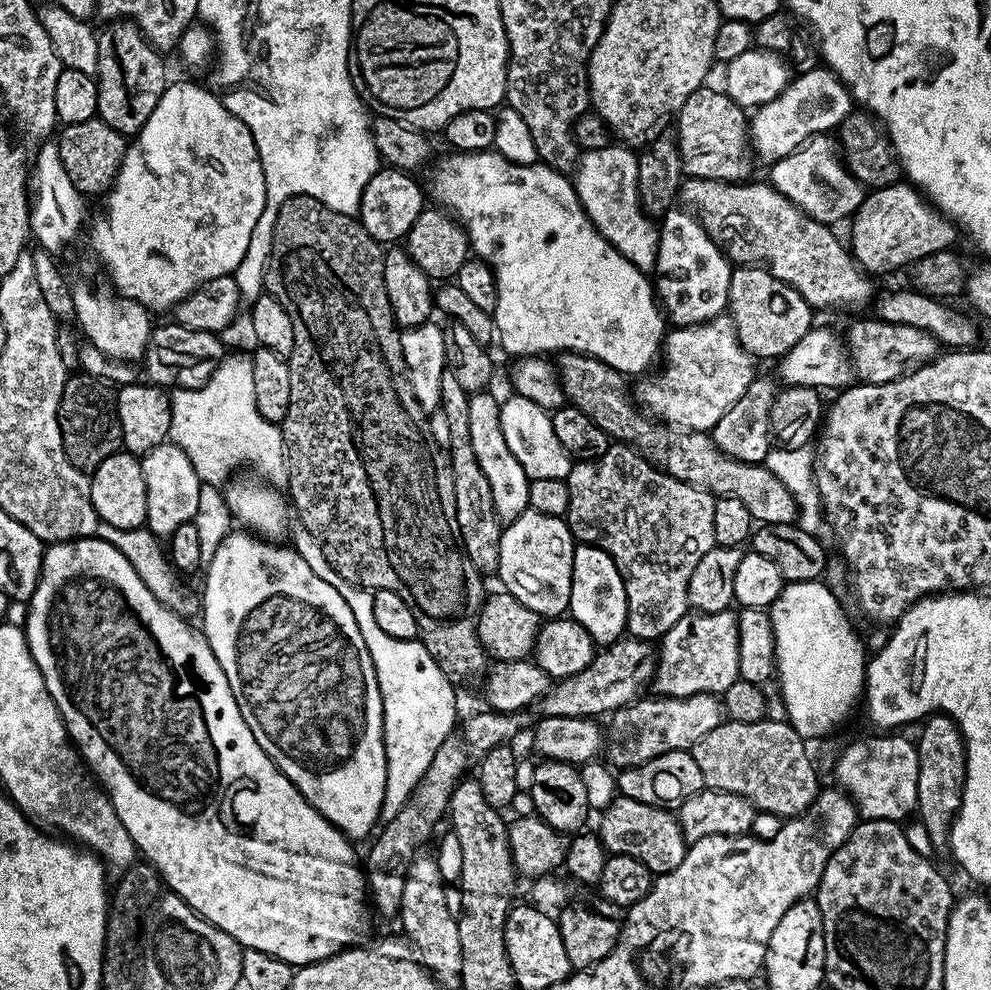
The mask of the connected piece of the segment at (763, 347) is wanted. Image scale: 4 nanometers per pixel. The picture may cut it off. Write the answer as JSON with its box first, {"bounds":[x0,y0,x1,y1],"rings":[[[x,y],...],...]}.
{"bounds":[726,266,814,361],"rings":[[[764,266],[733,267],[726,312],[736,323],[742,346],[757,361],[784,356],[814,326],[812,305]]]}

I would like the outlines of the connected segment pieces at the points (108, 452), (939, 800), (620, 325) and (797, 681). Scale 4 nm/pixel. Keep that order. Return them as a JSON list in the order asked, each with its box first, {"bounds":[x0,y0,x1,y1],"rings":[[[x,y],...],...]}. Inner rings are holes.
[{"bounds":[60,375,120,474],"rings":[[[69,375],[62,390],[60,433],[64,453],[70,463],[78,471],[91,474],[95,472],[101,460],[112,455],[120,440],[120,430],[116,422],[116,413],[110,403],[110,396],[99,388],[101,387],[99,383],[93,382],[87,375],[79,375]]]},{"bounds":[916,714,968,848],"rings":[[[932,714],[923,721],[924,729],[916,744],[918,754],[918,817],[928,831],[928,840],[936,848],[949,847],[948,833],[956,819],[956,811],[964,798],[964,783],[968,777],[968,746],[962,730],[947,714]]]},{"bounds":[430,150,666,374],"rings":[[[489,150],[487,152],[457,152],[453,151],[451,153],[452,156],[444,157],[436,166],[436,169],[432,172],[432,192],[430,188],[430,196],[432,196],[437,205],[441,209],[447,210],[455,219],[459,220],[460,224],[464,228],[464,231],[468,234],[468,242],[471,248],[471,251],[475,253],[479,259],[486,261],[486,263],[492,268],[492,271],[496,274],[496,285],[498,286],[498,306],[496,307],[496,311],[494,313],[494,323],[498,329],[499,335],[502,337],[504,335],[504,340],[508,344],[513,344],[516,348],[528,348],[532,343],[535,342],[540,348],[556,348],[555,350],[583,350],[588,353],[590,356],[597,356],[599,360],[605,360],[606,363],[609,364],[611,368],[614,370],[618,370],[619,372],[623,372],[625,374],[631,374],[631,372],[636,372],[635,374],[644,374],[649,371],[653,367],[652,359],[659,357],[662,352],[662,341],[666,335],[666,327],[664,328],[664,324],[666,325],[665,317],[662,315],[661,305],[658,303],[658,297],[654,291],[654,284],[651,279],[645,273],[639,272],[635,266],[630,263],[624,255],[617,250],[616,247],[613,246],[611,242],[607,240],[606,237],[600,233],[596,227],[592,225],[592,220],[588,215],[584,212],[584,207],[580,205],[580,200],[576,197],[576,189],[574,187],[573,181],[569,179],[567,175],[563,172],[557,172],[554,168],[549,168],[547,164],[543,162],[537,162],[535,164],[515,164],[514,162],[507,159],[507,157],[503,156],[500,152],[495,150]],[[532,328],[540,328],[540,333],[535,336],[532,333]]]},{"bounds":[770,580,866,736],"rings":[[[794,580],[785,583],[782,594],[772,604],[770,615],[776,639],[776,672],[780,676],[780,692],[784,695],[787,723],[799,736],[824,736],[844,724],[856,707],[861,707],[866,692],[866,656],[864,644],[852,625],[846,609],[840,605],[837,593],[819,580]]]}]

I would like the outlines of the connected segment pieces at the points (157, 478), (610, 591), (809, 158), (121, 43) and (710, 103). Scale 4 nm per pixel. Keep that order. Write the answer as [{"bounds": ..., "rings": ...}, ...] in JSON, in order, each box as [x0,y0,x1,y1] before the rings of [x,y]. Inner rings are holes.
[{"bounds":[140,442,201,538],"rings":[[[165,442],[154,450],[143,453],[140,460],[140,469],[146,482],[146,527],[153,535],[157,538],[170,538],[178,530],[178,526],[195,521],[198,514],[201,482],[194,470],[194,466],[190,466],[190,458],[186,458],[186,454],[177,444]]]},{"bounds":[568,543,628,645],"rings":[[[577,543],[573,547],[568,612],[571,619],[577,620],[597,645],[615,644],[625,635],[628,626],[628,603],[624,579],[613,562],[612,555],[593,544]]]},{"bounds":[771,134,866,226],"rings":[[[828,134],[811,136],[801,148],[775,161],[771,168],[772,187],[797,204],[807,216],[813,216],[818,222],[829,226],[836,226],[839,220],[847,221],[860,209],[866,195],[864,185],[852,175],[838,155],[837,141]]]},{"bounds":[96,20,170,138],"rings":[[[113,20],[99,29],[98,70],[96,85],[98,86],[99,119],[107,122],[114,130],[118,130],[125,138],[135,137],[142,130],[146,118],[154,114],[154,106],[162,98],[170,77],[164,69],[165,57],[144,37],[135,20]]]},{"bounds":[674,86,754,182],"rings":[[[705,86],[694,90],[694,94],[690,94],[690,98],[686,98],[680,108],[674,136],[679,143],[681,162],[684,163],[685,169],[694,170],[695,175],[702,178],[744,182],[751,177],[748,175],[752,172],[752,160],[754,161],[754,149],[750,143],[750,120],[745,109],[735,104],[727,92],[716,88]]]}]

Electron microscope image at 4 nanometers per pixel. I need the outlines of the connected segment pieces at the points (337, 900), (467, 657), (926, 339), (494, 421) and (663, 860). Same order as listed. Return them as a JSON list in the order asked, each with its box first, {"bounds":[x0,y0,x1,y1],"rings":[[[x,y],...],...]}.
[{"bounds":[26,538,370,966],"rings":[[[81,538],[79,540],[61,540],[52,542],[47,545],[44,553],[44,560],[40,564],[40,580],[36,583],[36,589],[32,595],[32,599],[27,601],[28,618],[26,623],[26,635],[28,637],[28,649],[34,658],[34,662],[38,666],[38,670],[42,674],[42,678],[46,682],[46,690],[54,702],[58,706],[58,710],[64,719],[64,725],[68,730],[68,737],[72,739],[72,743],[76,745],[77,752],[84,757],[84,763],[88,766],[88,771],[96,777],[101,788],[108,793],[112,798],[112,805],[118,814],[118,818],[126,830],[130,834],[130,838],[135,842],[139,855],[143,857],[147,863],[154,865],[156,871],[160,873],[161,881],[165,885],[168,884],[175,895],[181,896],[191,908],[196,911],[202,918],[206,918],[214,926],[218,926],[218,930],[222,930],[226,934],[230,934],[236,939],[241,946],[241,949],[253,948],[254,950],[262,950],[266,954],[274,954],[278,958],[282,958],[286,963],[299,966],[301,964],[313,964],[319,960],[325,960],[335,954],[335,952],[343,952],[346,946],[352,946],[357,943],[356,940],[364,932],[364,919],[368,916],[368,908],[370,912],[370,904],[366,899],[366,872],[363,867],[360,868],[355,864],[356,852],[353,841],[349,840],[340,829],[334,827],[322,813],[314,808],[306,800],[306,798],[294,786],[294,782],[290,782],[290,778],[286,778],[286,774],[282,774],[282,770],[278,770],[276,763],[269,758],[266,750],[262,750],[262,746],[258,746],[258,742],[254,738],[254,734],[250,730],[250,726],[246,726],[246,718],[242,718],[242,714],[238,710],[238,702],[234,698],[234,694],[230,690],[230,682],[226,678],[226,674],[222,670],[222,666],[218,666],[218,658],[214,658],[214,650],[210,650],[208,639],[204,637],[203,631],[199,627],[191,628],[189,621],[180,617],[178,614],[171,612],[162,602],[158,600],[147,588],[142,578],[138,576],[135,567],[127,561],[125,554],[122,554],[108,541],[97,538]]]},{"bounds":[264,196,490,686],"rings":[[[291,196],[282,202],[278,210],[278,218],[274,222],[274,230],[270,233],[272,249],[266,261],[264,272],[264,288],[267,295],[278,298],[282,306],[290,314],[290,322],[294,322],[294,346],[287,353],[286,359],[290,370],[290,410],[282,421],[284,433],[284,455],[288,462],[288,479],[286,489],[292,494],[291,505],[300,514],[299,523],[307,529],[319,544],[322,552],[335,573],[343,581],[357,585],[365,590],[386,588],[394,590],[404,597],[404,601],[412,607],[416,621],[420,623],[419,639],[426,646],[428,653],[435,658],[438,666],[448,675],[453,685],[461,686],[467,680],[476,680],[485,675],[490,664],[490,656],[480,636],[476,632],[476,620],[480,617],[480,608],[486,599],[481,573],[470,562],[460,541],[458,518],[456,517],[456,487],[452,473],[452,461],[447,451],[434,440],[429,424],[429,413],[418,406],[414,398],[414,386],[410,386],[410,378],[406,370],[406,362],[402,358],[401,329],[396,323],[390,298],[386,294],[386,278],[384,277],[385,249],[362,227],[356,216],[347,216],[338,210],[332,210],[318,198],[313,196]]]},{"bounds":[846,318,938,384],"rings":[[[879,318],[854,321],[848,328],[846,347],[855,375],[870,384],[896,380],[904,373],[913,372],[915,368],[928,364],[938,355],[938,341],[935,337],[914,326],[891,324]]]},{"bounds":[468,391,528,525],"rings":[[[491,391],[471,393],[468,397],[470,406],[470,440],[474,442],[474,452],[478,458],[478,466],[482,466],[482,474],[490,482],[492,501],[496,507],[496,517],[505,525],[513,524],[528,507],[528,475],[522,470],[522,462],[510,454],[510,446],[506,446],[506,438],[502,438],[502,422],[500,421],[499,399],[491,396]]]},{"bounds":[598,794,688,874],"rings":[[[620,794],[603,809],[598,827],[600,841],[612,854],[626,854],[638,858],[654,874],[663,874],[682,866],[682,858],[688,853],[688,844],[680,829],[680,821],[667,807],[643,804]]]}]

